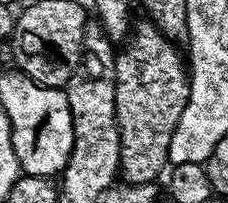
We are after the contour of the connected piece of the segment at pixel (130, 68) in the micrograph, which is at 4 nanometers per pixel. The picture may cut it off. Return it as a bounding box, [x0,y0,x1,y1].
[113,19,189,185]

